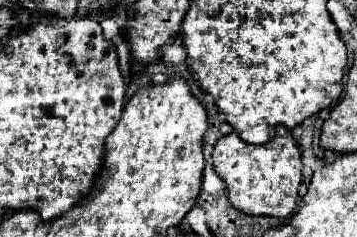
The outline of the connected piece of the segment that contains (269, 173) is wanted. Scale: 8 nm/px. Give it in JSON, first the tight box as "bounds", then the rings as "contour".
{"bounds":[212,127,302,217],"contour":[[[276,127],[276,135],[266,145],[244,143],[238,133],[222,137],[212,153],[214,171],[226,181],[228,199],[248,215],[290,217],[298,205],[298,185],[302,181],[300,149],[286,127]]]}

